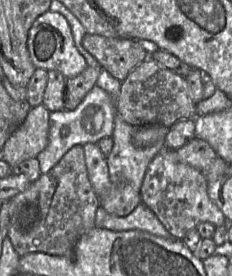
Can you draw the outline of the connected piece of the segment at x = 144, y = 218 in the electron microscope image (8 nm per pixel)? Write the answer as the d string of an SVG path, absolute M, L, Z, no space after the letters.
M143 202L124 217L107 213L102 219L102 228L112 231L142 230L165 239L176 239Z

